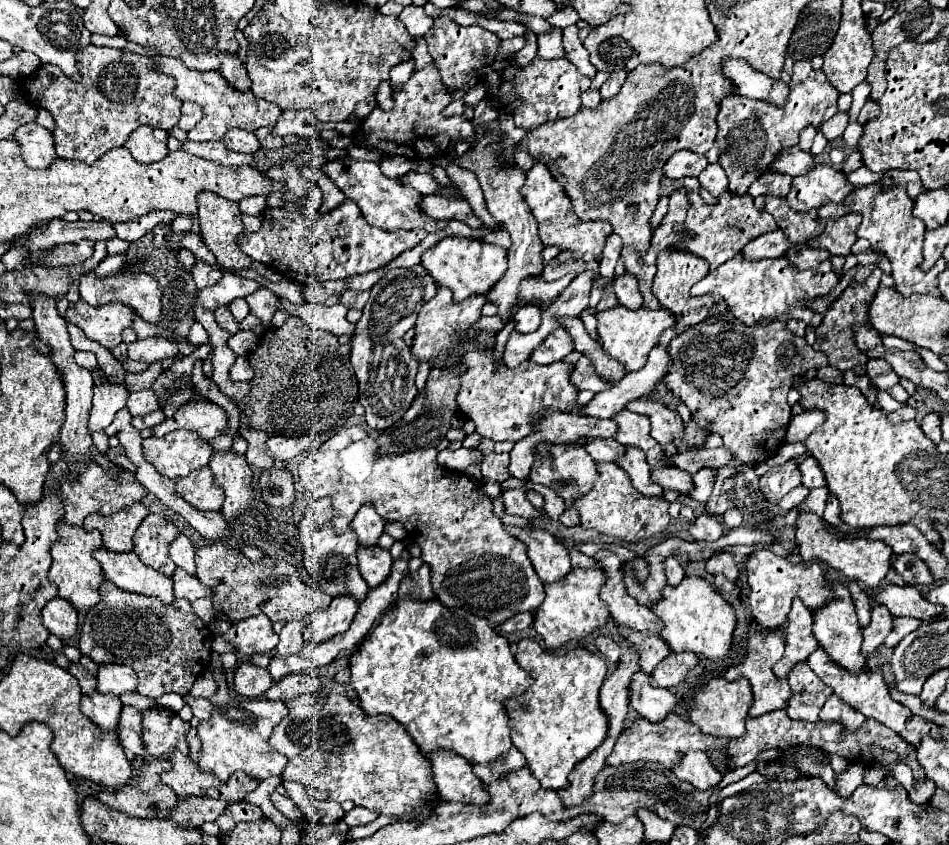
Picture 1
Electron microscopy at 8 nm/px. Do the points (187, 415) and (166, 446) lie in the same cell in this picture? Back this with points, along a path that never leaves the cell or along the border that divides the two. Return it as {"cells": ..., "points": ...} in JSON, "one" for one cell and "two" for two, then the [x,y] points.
{"cells":"two","points":[[152,436],[162,438],[162,436],[167,436],[176,430],[184,429],[196,432],[200,440],[209,442]]}

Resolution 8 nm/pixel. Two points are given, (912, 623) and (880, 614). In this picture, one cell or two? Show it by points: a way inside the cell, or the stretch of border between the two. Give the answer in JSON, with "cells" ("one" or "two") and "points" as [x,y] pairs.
{"cells":"two","points":[[884,643],[886,641],[886,638],[890,635],[890,632],[892,632],[893,630],[894,617]]}

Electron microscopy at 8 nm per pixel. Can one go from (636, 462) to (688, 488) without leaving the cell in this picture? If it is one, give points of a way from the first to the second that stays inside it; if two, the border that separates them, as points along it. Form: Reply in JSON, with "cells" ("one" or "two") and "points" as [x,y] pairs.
{"cells":"two","points":[[651,469],[652,480],[664,489]]}

